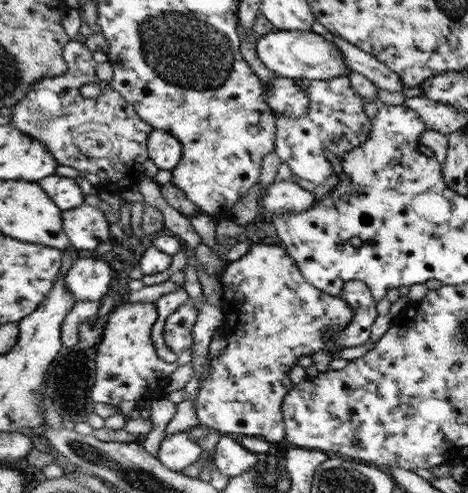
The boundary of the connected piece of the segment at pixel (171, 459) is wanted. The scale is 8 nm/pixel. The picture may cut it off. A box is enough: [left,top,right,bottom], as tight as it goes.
[157,432,202,471]

